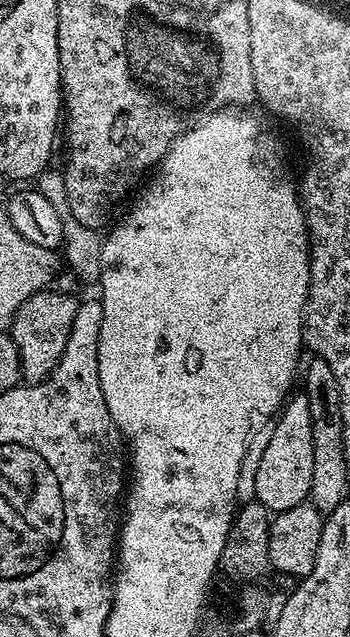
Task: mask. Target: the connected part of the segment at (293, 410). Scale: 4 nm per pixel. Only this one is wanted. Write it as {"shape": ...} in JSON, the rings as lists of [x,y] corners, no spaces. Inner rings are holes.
{"shape":[[[296,393],[285,402],[279,412],[272,427],[270,441],[262,453],[262,461],[258,461],[258,469],[254,476],[255,498],[272,513],[294,509],[294,505],[308,499],[310,481],[313,477],[314,433],[310,421],[308,399],[304,394]]]}

